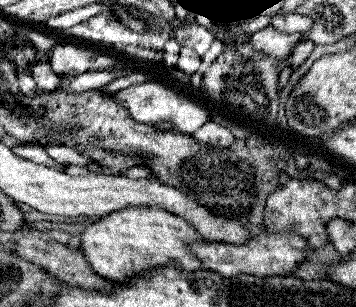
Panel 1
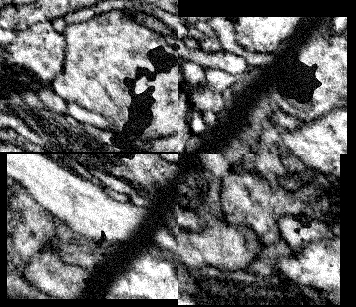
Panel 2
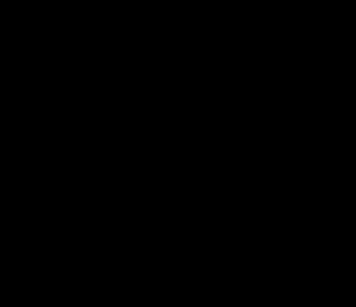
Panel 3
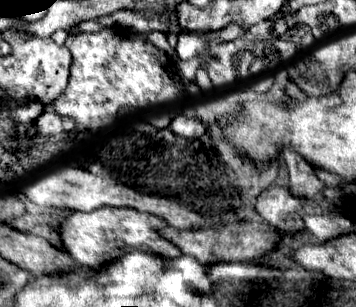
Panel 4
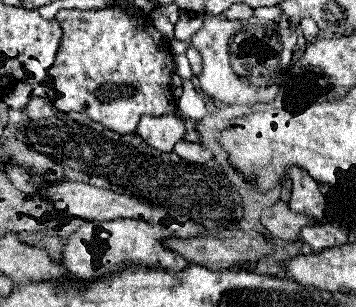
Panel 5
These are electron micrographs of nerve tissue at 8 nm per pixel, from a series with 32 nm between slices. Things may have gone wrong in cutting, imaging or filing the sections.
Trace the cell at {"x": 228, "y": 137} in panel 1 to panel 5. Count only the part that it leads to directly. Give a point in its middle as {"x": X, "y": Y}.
{"x": 189, "y": 152}

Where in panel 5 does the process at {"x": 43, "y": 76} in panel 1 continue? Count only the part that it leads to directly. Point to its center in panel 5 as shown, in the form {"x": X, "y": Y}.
{"x": 38, "y": 110}

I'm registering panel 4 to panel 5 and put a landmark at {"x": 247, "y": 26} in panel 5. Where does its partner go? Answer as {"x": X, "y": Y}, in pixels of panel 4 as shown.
{"x": 248, "y": 41}

